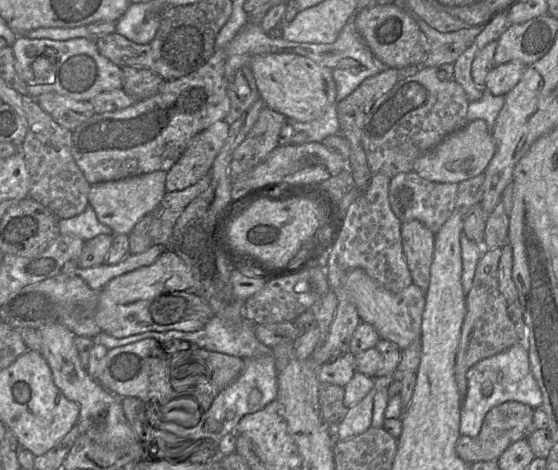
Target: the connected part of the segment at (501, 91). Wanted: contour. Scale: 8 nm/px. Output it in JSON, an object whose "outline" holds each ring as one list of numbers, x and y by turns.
{"outline":[[518,60,494,66,486,77,484,89,495,96,505,96,518,84,527,67]]}

